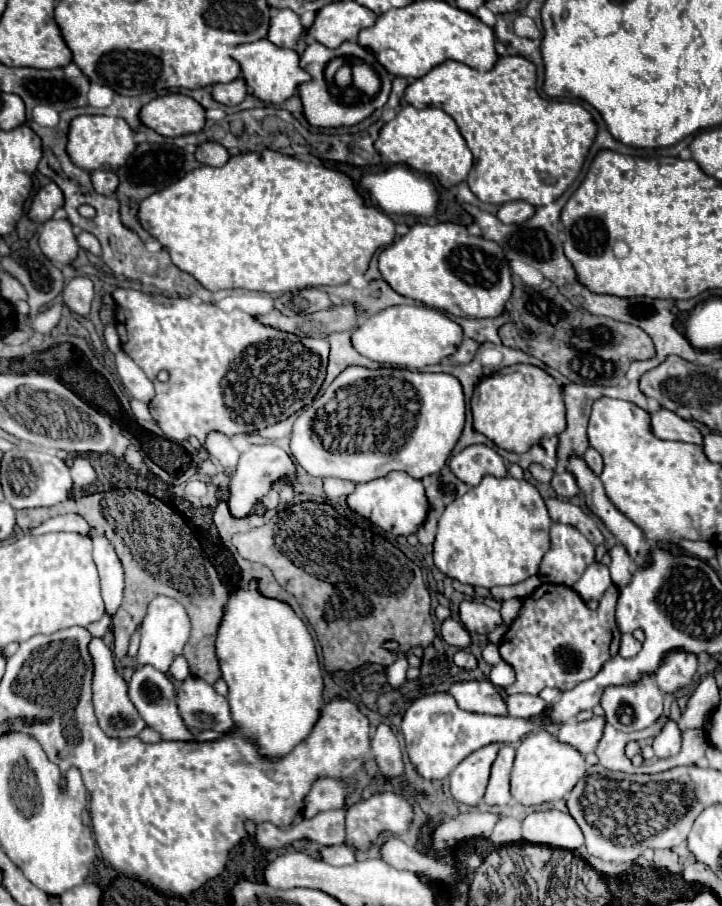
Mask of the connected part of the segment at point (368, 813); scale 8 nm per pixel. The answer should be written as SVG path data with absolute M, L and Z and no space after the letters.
M377 792L367 800L359 800L353 806L349 806L347 810L347 844L353 846L355 850L369 850L377 838L387 832L387 834L395 834L401 836L413 822L413 806L395 792Z

